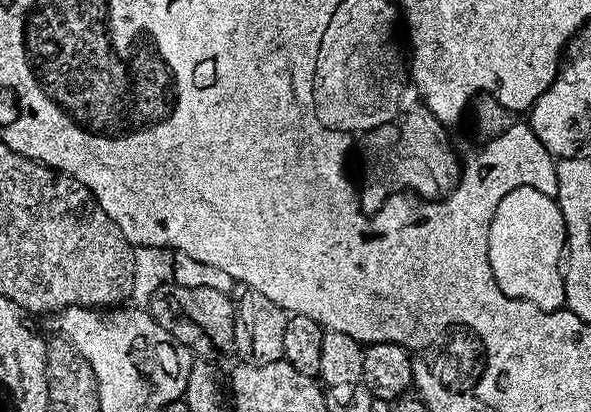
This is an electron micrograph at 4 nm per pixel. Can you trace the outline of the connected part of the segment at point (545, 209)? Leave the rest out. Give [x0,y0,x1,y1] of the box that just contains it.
[489,188,565,310]

